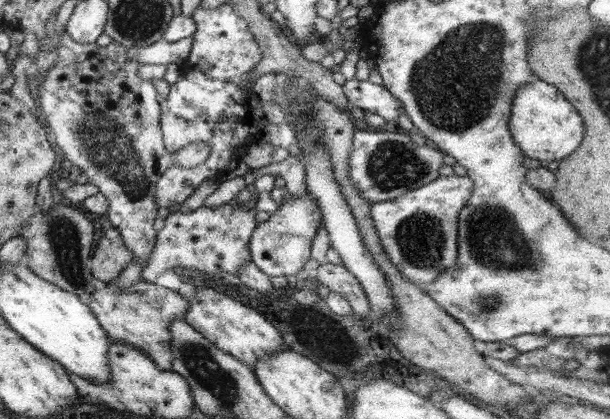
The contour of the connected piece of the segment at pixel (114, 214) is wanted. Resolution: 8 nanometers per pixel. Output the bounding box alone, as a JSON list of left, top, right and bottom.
[38,27,210,267]

